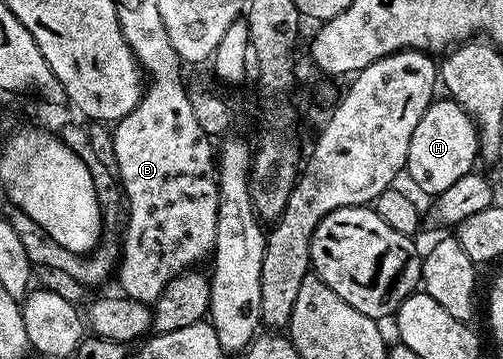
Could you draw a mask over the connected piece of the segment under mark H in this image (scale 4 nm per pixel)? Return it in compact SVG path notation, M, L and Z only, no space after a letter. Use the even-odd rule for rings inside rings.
M434 100L423 112L423 120L411 135L411 148L407 148L405 170L407 178L414 182L425 194L436 196L447 192L455 180L467 176L474 169L473 161L478 161L481 145L477 139L477 126L452 100Z

